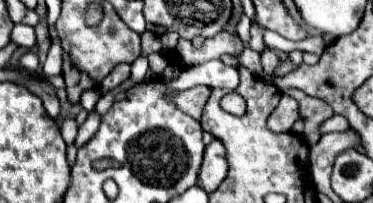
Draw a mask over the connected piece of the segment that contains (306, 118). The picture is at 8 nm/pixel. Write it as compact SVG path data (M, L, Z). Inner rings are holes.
M285 89L283 91L285 95L297 99L299 103L299 111L301 111L301 117L303 117L303 137L309 145L317 143L317 139L321 137L319 133L319 127L323 123L323 119L327 117L333 117L333 109L329 103L321 101L321 99L315 99L315 97L309 97L305 95L301 89Z

